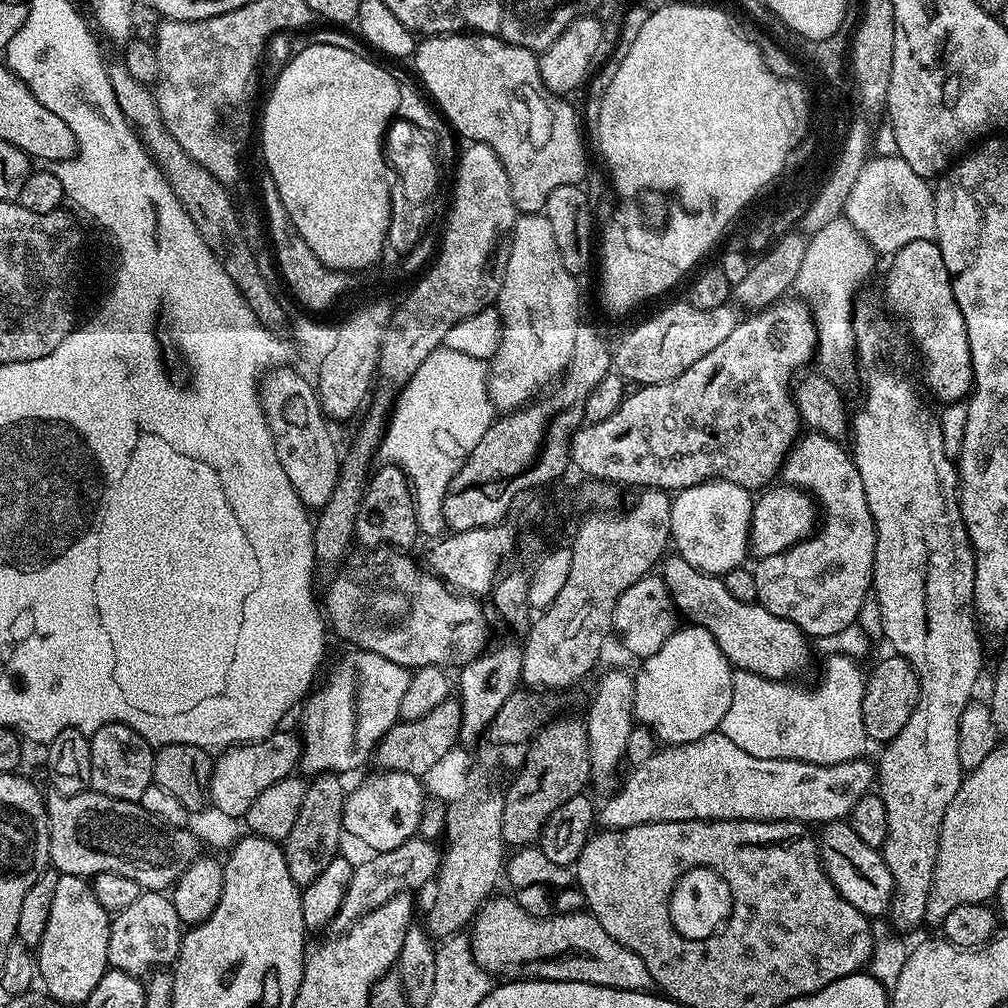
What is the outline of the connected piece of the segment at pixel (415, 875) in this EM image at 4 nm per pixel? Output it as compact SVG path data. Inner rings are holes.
M413 838L394 850L369 855L369 860L364 860L361 864L357 863L352 869L350 890L346 890L346 898L332 920L331 931L343 934L370 910L390 902L390 898L411 893L413 891L411 888L420 888L427 880L429 883L440 871L442 852L439 847L436 849L436 846L431 840Z

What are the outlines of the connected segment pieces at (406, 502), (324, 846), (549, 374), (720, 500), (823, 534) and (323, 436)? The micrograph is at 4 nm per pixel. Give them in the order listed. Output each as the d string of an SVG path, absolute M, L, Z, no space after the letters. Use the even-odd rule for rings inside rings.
M384 464L379 468L371 473L368 486L364 489L356 519L355 539L359 543L361 540L368 550L376 550L381 546L391 546L396 550L411 549L421 530L420 523L416 521L416 498L412 495L408 475L395 464Z
M321 774L309 783L306 798L302 798L302 810L298 810L298 819L294 821L290 834L282 841L286 868L290 870L290 878L294 878L294 882L298 885L306 886L310 882L314 882L314 878L318 878L318 874L322 874L322 870L326 870L326 866L330 866L330 862L335 860L341 851L340 836L342 837L344 826L346 787L344 788L343 782L340 780L343 779L336 774Z
M542 214L517 215L516 225L510 233L510 243L506 248L504 281L498 297L504 337L498 354L490 362L488 374L488 393L493 409L504 414L515 412L533 398L539 397L540 388L547 389L553 381L563 377L564 369L568 367L574 354L574 342L582 323L580 288L576 284L579 284L577 277L572 276L566 266L562 266L562 254L558 250L558 242L554 242L554 229L550 227L548 219Z
M707 480L704 484L695 484L689 488L679 489L672 496L672 509L670 510L670 526L672 527L672 534L670 537L671 543L674 545L675 551L686 562L690 562L690 566L694 566L697 572L706 572L710 576L723 577L725 573L741 567L746 560L749 559L749 532L751 530L752 509L754 503L754 496L749 489L738 486L734 482L726 482L725 480Z
M813 430L805 431L793 444L792 451L784 460L782 480L785 485L803 489L815 501L820 515L818 527L808 539L798 541L785 552L757 559L752 568L756 599L761 606L778 618L786 618L786 622L794 622L794 626L801 628L809 638L836 634L857 623L872 587L876 527L866 502L866 490L862 490L862 474L858 474L858 466L853 462L849 449L842 445L839 439Z
M291 367L275 369L260 381L260 404L268 419L272 437L276 439L278 458L290 486L298 498L309 510L324 509L336 493L340 477L341 453L336 453L336 444L332 441L329 421L320 408L320 398L316 389L304 376L291 372Z

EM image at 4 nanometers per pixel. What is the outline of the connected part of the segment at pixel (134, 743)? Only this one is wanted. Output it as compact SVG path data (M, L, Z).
M103 724L97 732L91 733L90 746L90 782L91 791L101 792L118 800L139 801L142 794L153 783L152 771L153 745L143 740L138 733L125 724Z

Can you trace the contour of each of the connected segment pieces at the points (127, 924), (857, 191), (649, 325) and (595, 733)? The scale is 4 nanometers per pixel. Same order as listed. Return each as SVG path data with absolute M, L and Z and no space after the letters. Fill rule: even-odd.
M160 890L141 891L140 897L126 910L115 913L110 920L110 938L108 939L108 963L131 976L147 977L153 970L171 965L180 954L182 925L174 910L171 899Z
M899 154L892 156L869 157L858 172L857 181L850 188L843 210L845 219L859 230L860 234L873 248L873 251L886 256L893 255L902 246L918 238L918 226L915 216L910 213L916 210L927 211L931 207L931 187L927 181L914 173L910 164ZM880 176L880 188L878 186Z
M681 300L630 331L613 353L613 363L625 381L638 386L676 380L700 358L728 338L740 321L739 309L731 303L702 310Z
M612 668L600 676L596 684L596 693L592 696L592 705L588 708L588 749L592 763L591 779L600 784L608 784L616 776L616 771L625 763L627 742L634 727L636 710L636 682L633 673Z

